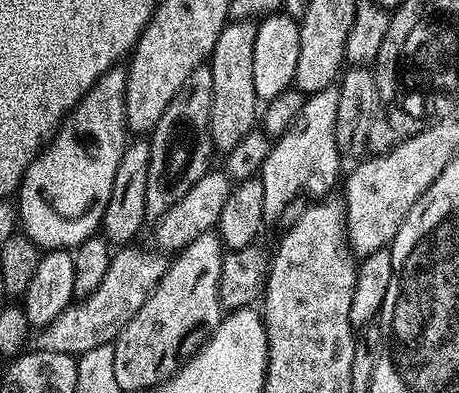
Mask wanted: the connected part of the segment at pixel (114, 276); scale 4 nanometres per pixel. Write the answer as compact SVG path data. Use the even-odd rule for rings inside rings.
M121 246L113 254L110 269L106 269L106 277L102 277L102 285L98 285L98 289L94 289L94 293L90 293L85 299L73 302L71 307L58 313L54 321L39 328L31 336L31 346L37 351L66 353L79 357L90 349L98 349L98 345L115 343L122 329L130 325L134 313L142 309L146 297L156 288L170 262L169 256L159 250L143 251L136 246Z

